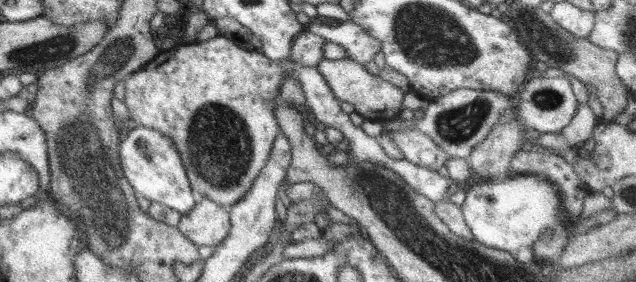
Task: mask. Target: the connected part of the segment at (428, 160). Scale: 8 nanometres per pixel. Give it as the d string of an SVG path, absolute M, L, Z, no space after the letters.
M384 129L385 134L396 142L402 155L418 167L425 167L437 171L451 157L440 149L435 141L432 141L421 131L410 129L395 131Z

